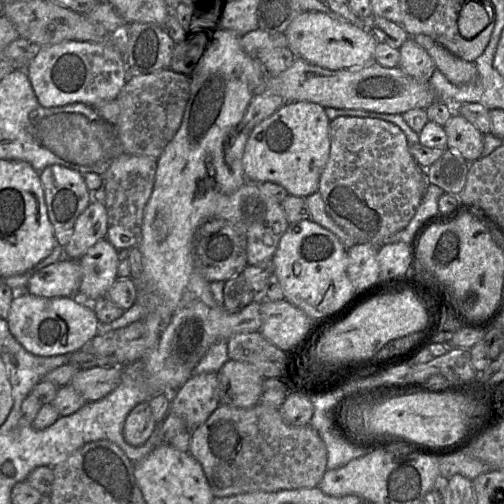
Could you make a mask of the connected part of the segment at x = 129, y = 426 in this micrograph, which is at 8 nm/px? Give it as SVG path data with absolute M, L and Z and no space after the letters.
M143 401L128 413L123 426L124 439L133 446L143 445L150 438L157 424L150 403Z

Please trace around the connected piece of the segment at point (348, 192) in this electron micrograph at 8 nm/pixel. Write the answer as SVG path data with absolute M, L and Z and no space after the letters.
M339 116L330 121L329 135L329 159L318 187L326 212L356 243L383 244L388 237L404 229L415 215L428 185L425 169L411 155L404 132L391 122Z

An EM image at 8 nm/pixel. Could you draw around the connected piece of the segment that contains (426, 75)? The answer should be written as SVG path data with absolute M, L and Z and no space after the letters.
M409 37L399 48L399 67L421 82L429 82L436 66L430 55L416 41Z

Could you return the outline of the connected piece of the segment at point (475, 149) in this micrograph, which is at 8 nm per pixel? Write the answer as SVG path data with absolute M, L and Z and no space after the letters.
M454 113L443 127L447 135L447 147L455 149L469 163L482 157L484 134L465 117Z

